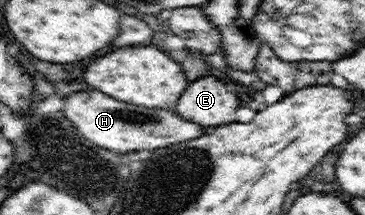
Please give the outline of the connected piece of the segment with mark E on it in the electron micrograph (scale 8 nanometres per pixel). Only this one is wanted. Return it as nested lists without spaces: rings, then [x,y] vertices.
[[[213,75],[190,82],[173,110],[187,121],[215,129],[237,121],[235,110],[239,106],[237,94],[227,90],[225,82]]]

